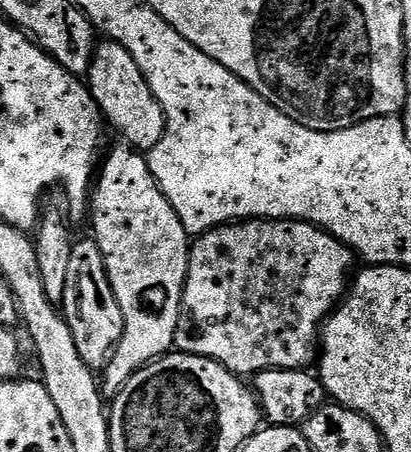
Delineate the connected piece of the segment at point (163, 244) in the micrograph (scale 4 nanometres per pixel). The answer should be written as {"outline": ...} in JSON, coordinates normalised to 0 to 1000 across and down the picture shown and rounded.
{"outline":[[[324,325],[304,327],[314,330],[275,330],[265,341],[260,341],[263,336],[253,341],[251,354],[241,365],[241,381],[231,392],[231,407],[221,418],[221,480],[226,471],[226,515],[221,515],[221,524],[224,531],[236,535],[241,555],[251,564],[255,597],[265,611],[270,635],[280,644],[280,662],[299,688],[299,741],[290,750],[270,794],[255,805],[251,819],[255,843],[251,834],[251,841],[243,845],[248,872],[265,883],[282,878],[285,867],[309,847],[309,838],[319,838],[319,830],[328,830],[328,821],[338,821],[350,808],[365,808],[384,790],[399,790],[404,781],[423,770],[421,752],[426,750],[426,732],[431,730],[436,697],[440,695],[440,655],[450,642],[450,611],[460,606],[460,553],[465,549],[465,527],[450,513],[445,493],[436,493],[436,476],[426,476],[426,467],[416,458],[416,449],[406,449],[387,405],[377,405],[377,387],[367,387],[367,369],[355,341]]]}

